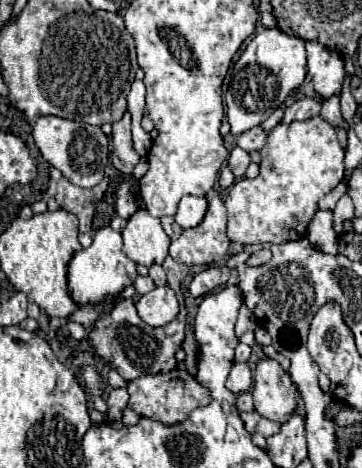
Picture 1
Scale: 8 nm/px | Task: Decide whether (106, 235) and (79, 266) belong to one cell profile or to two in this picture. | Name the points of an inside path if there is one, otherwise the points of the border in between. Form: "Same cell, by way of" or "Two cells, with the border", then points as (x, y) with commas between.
Same cell, by way of (93, 251)

